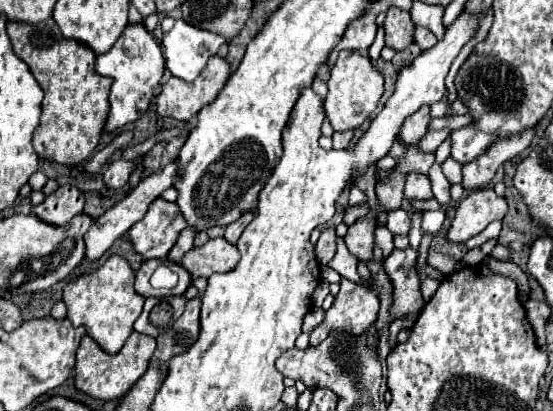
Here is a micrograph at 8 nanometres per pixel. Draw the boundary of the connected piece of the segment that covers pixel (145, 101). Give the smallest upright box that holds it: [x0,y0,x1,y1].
[95,22,165,132]

